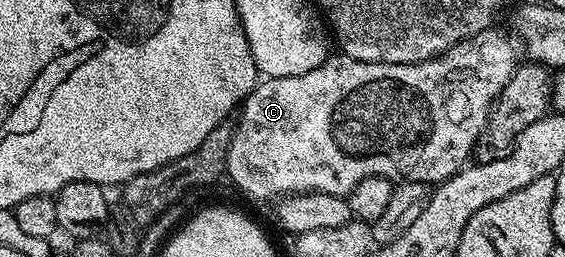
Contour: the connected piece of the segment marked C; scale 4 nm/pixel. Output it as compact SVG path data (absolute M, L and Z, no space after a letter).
M492 26L481 34L473 34L468 40L457 42L439 56L416 64L361 62L342 54L332 54L328 56L325 63L317 66L317 70L309 70L309 74L272 76L260 79L254 90L243 101L241 111L238 113L238 116L240 115L239 125L237 123L234 125L229 142L226 179L231 179L245 195L252 196L255 200L272 200L272 202L285 196L294 196L300 192L320 192L321 194L333 194L346 198L350 196L355 185L374 176L380 176L392 182L407 181L409 183L423 183L428 186L442 184L450 176L455 176L461 169L467 167L475 150L475 143L478 142L479 136L485 130L487 119L491 117L491 107L495 105L495 99L501 94L501 90L505 90L505 82L509 82L509 78L513 78L515 69L520 63L521 56L517 51L516 41L506 31L504 31L505 33L498 32L497 29L498 27Z

